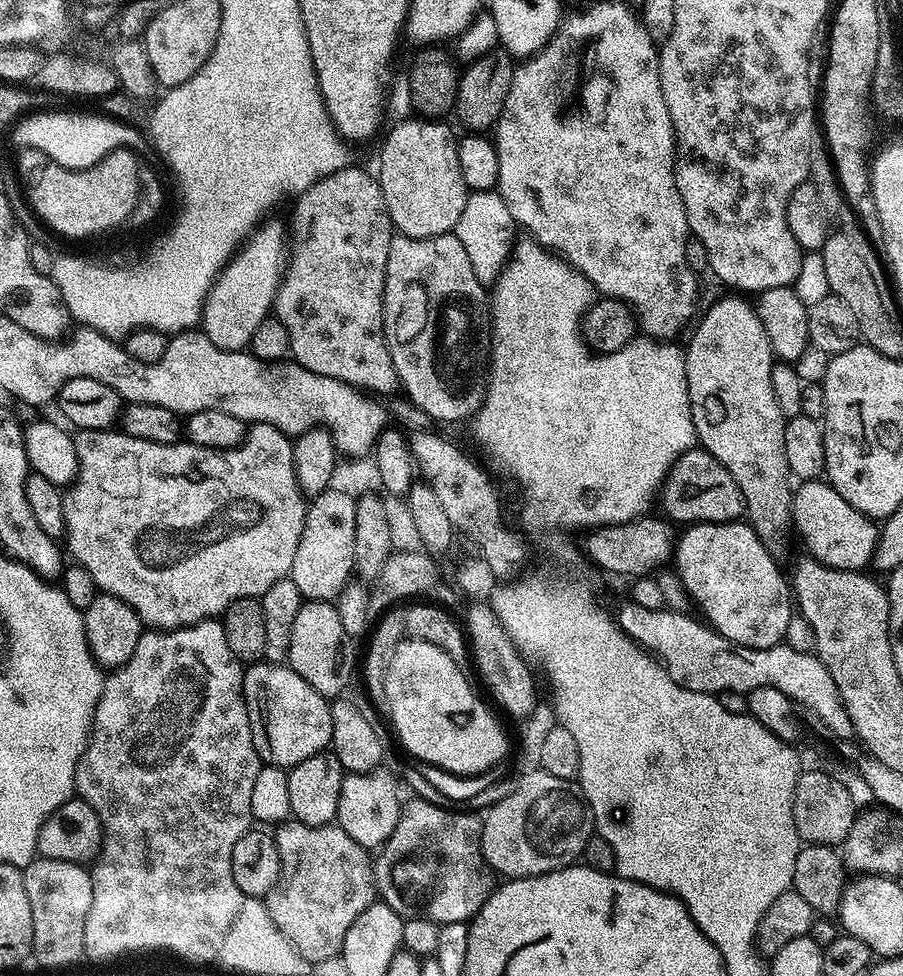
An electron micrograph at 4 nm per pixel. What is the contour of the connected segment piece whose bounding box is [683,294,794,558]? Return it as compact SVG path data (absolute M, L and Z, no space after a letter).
M728 295L732 296L714 301L708 313L699 317L700 325L691 329L693 332L688 340L688 348L683 349L692 421L696 427L699 447L714 454L714 458L718 458L718 462L722 462L722 466L734 474L734 482L738 482L738 490L742 490L747 523L752 525L768 553L780 558L792 528L794 484L790 479L786 458L786 417L782 410L778 410L778 398L774 398L774 382L770 382L774 353L770 338L753 305L749 301L747 304L743 295Z

